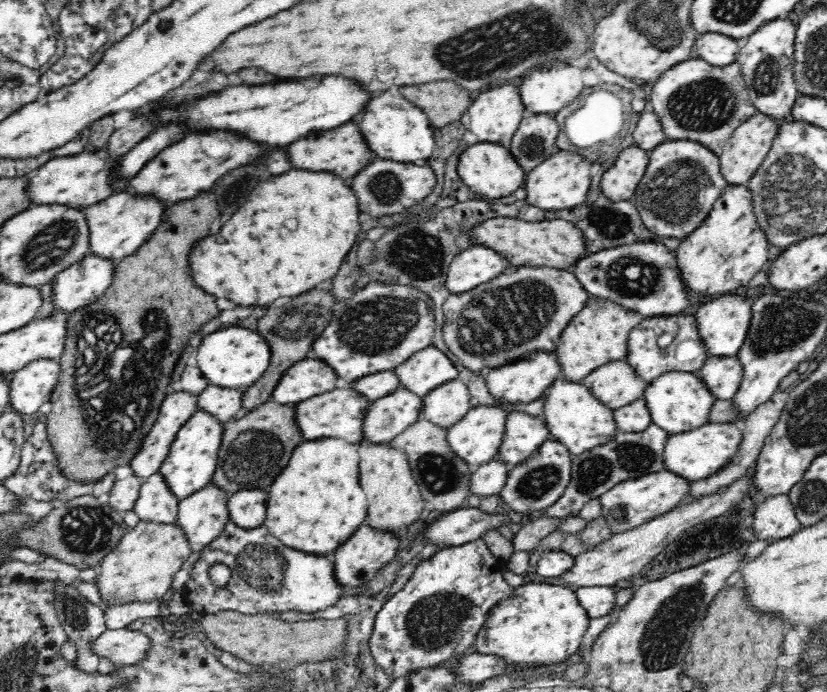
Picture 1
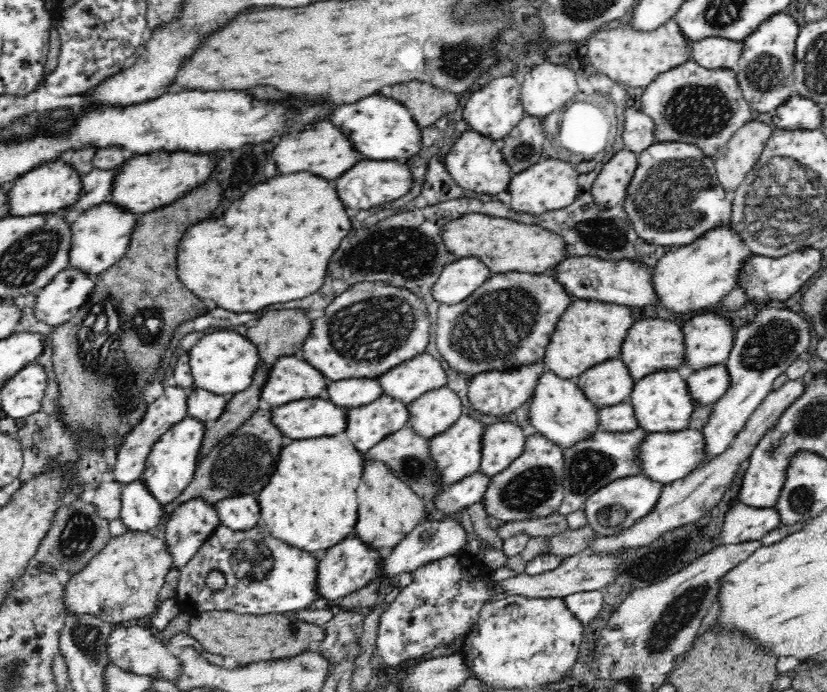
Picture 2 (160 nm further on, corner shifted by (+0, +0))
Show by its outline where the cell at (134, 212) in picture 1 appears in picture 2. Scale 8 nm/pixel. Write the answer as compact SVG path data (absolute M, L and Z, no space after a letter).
M111 200L99 202L96 206L88 207L80 213L73 224L75 242L71 251L71 267L88 271L91 276L98 276L102 271L116 265L116 262L128 253L142 214L130 211Z

